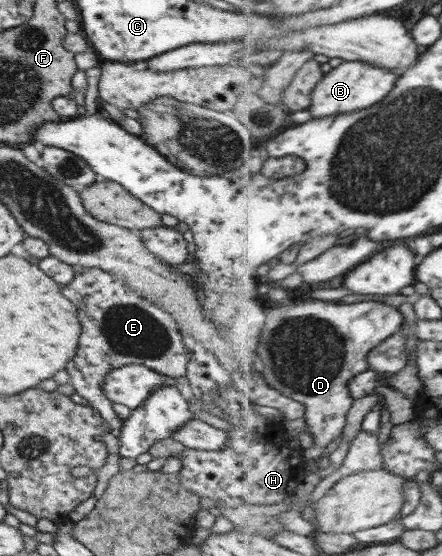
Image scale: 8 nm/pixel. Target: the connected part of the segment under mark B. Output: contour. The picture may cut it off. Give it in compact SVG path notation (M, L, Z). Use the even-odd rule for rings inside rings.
M344 61L340 66L332 69L320 81L313 92L313 106L309 110L314 118L362 112L366 108L382 102L392 91L396 91L400 74L364 61Z

